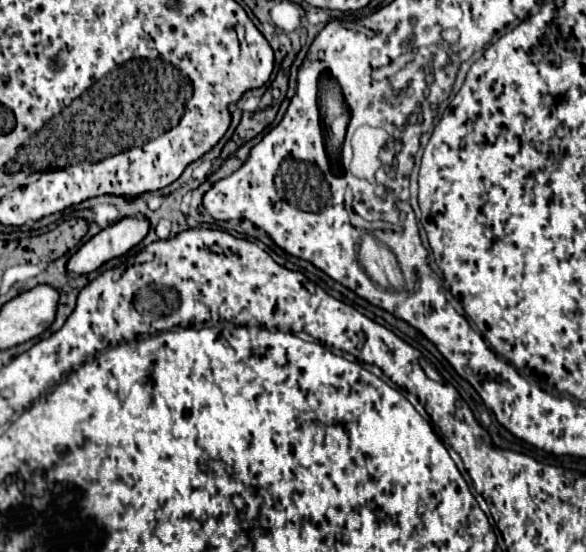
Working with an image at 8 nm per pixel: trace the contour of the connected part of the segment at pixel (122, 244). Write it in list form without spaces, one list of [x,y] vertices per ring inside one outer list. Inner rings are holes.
[[[122,218],[120,222],[100,230],[84,246],[80,246],[68,260],[66,270],[72,274],[88,274],[98,270],[104,262],[126,254],[148,234],[148,220]]]

